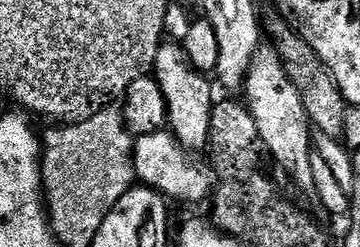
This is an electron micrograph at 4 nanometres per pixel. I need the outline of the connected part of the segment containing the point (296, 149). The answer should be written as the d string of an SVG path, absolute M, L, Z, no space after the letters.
M260 46L254 55L247 71L246 81L243 86L245 103L254 124L257 125L259 140L262 146L273 153L277 163L289 175L294 185L307 197L311 203L310 210L314 216L323 221L328 218L327 211L321 205L317 194L317 185L314 184L312 165L313 154L313 127L304 107L300 91L285 73L284 65L280 61L274 46Z

